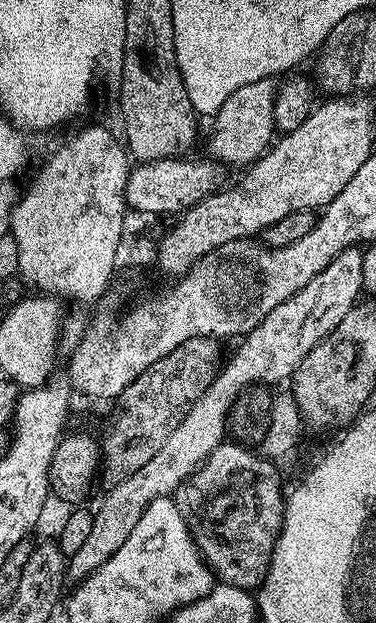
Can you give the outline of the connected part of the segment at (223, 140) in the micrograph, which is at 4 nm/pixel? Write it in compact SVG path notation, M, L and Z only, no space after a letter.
M261 78L252 84L244 84L244 88L236 88L236 92L220 104L218 113L212 118L214 135L210 138L210 150L219 163L231 162L234 166L246 168L270 149L276 138L274 105L278 88L279 83L274 78Z

